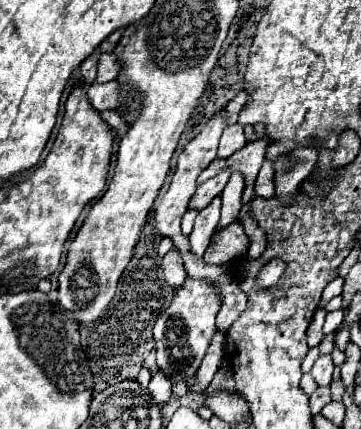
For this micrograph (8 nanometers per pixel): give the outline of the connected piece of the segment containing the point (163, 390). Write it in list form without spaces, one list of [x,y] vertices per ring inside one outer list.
[[[157,369],[157,373],[151,377],[151,383],[149,383],[149,393],[151,397],[157,401],[157,403],[165,403],[169,397],[171,397],[171,377],[167,377],[165,373],[161,373]]]

